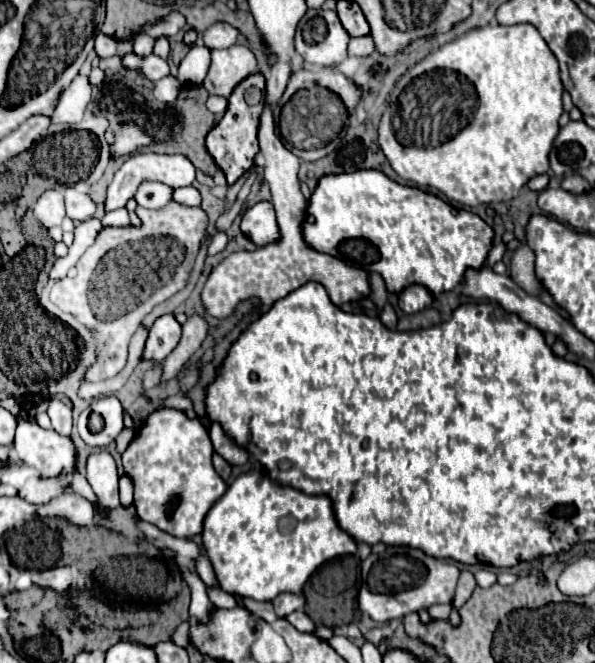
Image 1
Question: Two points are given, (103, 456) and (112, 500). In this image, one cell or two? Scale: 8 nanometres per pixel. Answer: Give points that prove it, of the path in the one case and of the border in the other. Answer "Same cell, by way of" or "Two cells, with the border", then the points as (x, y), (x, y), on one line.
Same cell, by way of (106, 480)

